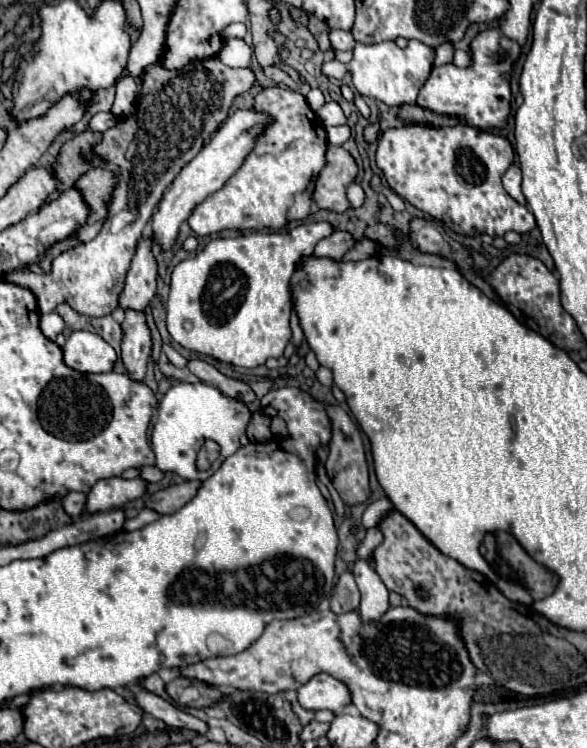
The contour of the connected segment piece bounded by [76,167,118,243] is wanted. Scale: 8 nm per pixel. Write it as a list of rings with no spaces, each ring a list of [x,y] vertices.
[[[104,167],[92,169],[76,181],[76,187],[84,193],[90,205],[90,217],[76,233],[76,237],[82,243],[94,239],[98,231],[102,229],[102,223],[106,221],[106,215],[108,215],[110,195],[116,185],[118,185],[118,173],[112,169],[104,169]]]

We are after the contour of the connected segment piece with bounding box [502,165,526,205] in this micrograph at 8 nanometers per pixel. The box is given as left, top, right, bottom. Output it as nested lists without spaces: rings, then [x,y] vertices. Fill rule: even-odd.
[[[512,165],[508,171],[506,171],[506,175],[502,177],[502,183],[504,183],[504,189],[506,189],[506,193],[514,199],[514,201],[518,201],[518,203],[526,203],[526,199],[524,199],[524,195],[522,195],[522,189],[520,189],[520,169],[518,169],[518,165]]]

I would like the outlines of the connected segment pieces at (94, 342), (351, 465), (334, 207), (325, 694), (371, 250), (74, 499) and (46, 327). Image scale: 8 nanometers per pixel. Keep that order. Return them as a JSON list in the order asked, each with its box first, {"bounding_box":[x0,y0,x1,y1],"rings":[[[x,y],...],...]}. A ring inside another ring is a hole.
[{"bounding_box":[62,331,118,373],"rings":[[[74,331],[62,351],[64,363],[82,373],[108,373],[118,359],[114,347],[90,331]]]},{"bounding_box":[326,405,370,505],"rings":[[[340,405],[326,407],[326,413],[332,421],[332,439],[328,443],[328,459],[326,459],[326,473],[340,493],[342,501],[348,505],[364,503],[370,497],[370,485],[368,485],[368,465],[364,457],[364,445],[358,425],[350,419],[350,415]]]},{"bounding_box":[312,147,358,213],"rings":[[[328,147],[326,167],[320,171],[312,199],[320,209],[342,213],[350,207],[346,199],[346,187],[354,181],[358,167],[348,151],[342,147]]]},{"bounding_box":[298,673,352,713],"rings":[[[320,673],[298,689],[298,701],[304,709],[330,709],[340,713],[346,705],[352,703],[350,689],[332,675]]]},{"bounding_box":[344,239,376,261],"rings":[[[360,239],[354,243],[354,247],[344,255],[344,261],[360,261],[376,255],[376,245],[370,239]]]},{"bounding_box":[62,493,86,517],"rings":[[[68,493],[62,499],[62,505],[70,517],[86,517],[86,511],[84,511],[86,495],[84,493]]]},{"bounding_box":[40,313,64,341],"rings":[[[48,313],[48,315],[42,315],[40,317],[40,331],[50,339],[54,341],[58,333],[64,331],[64,321],[58,313]]]}]

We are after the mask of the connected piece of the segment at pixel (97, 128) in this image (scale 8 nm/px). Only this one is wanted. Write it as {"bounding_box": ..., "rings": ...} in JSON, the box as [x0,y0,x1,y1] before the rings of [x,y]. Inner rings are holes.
{"bounding_box":[88,113,116,133],"rings":[[[96,113],[88,125],[88,129],[92,129],[94,133],[104,133],[106,129],[110,129],[116,123],[116,117],[112,113]]]}

